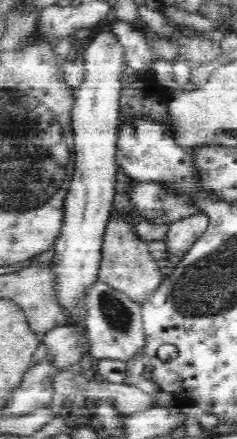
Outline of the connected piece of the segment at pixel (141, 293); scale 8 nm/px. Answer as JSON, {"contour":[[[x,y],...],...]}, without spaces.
{"contour":[[[112,212],[103,235],[98,279],[140,304],[158,290],[166,279],[166,275],[161,273],[157,266],[157,260],[148,250],[148,242],[134,233],[134,223],[129,220],[129,215]]]}

